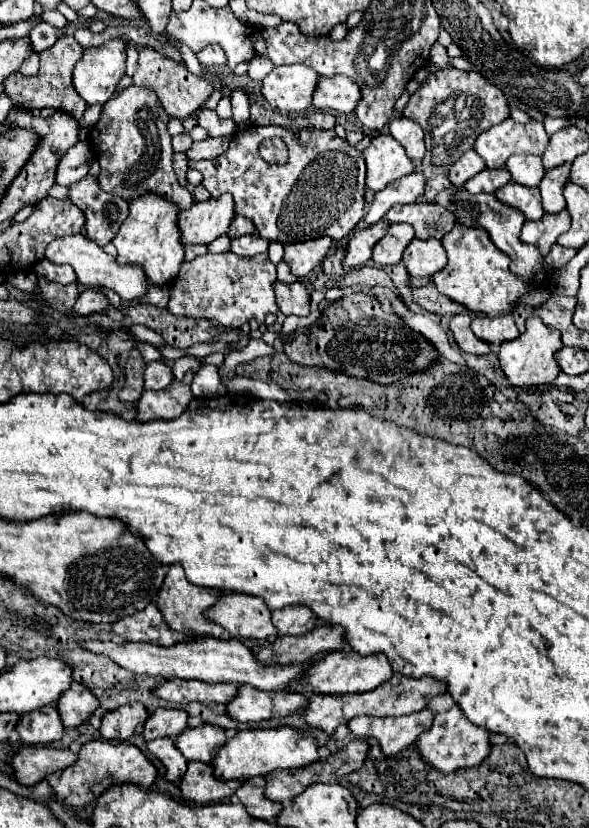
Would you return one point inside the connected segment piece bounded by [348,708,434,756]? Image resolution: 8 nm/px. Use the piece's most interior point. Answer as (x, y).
(394, 734)

